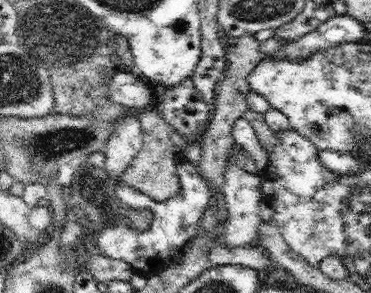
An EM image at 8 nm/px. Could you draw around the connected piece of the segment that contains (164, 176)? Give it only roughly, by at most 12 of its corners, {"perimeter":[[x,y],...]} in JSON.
{"perimeter":[[159,106],[138,119],[143,145],[118,182],[164,202],[181,190],[174,128]]}

